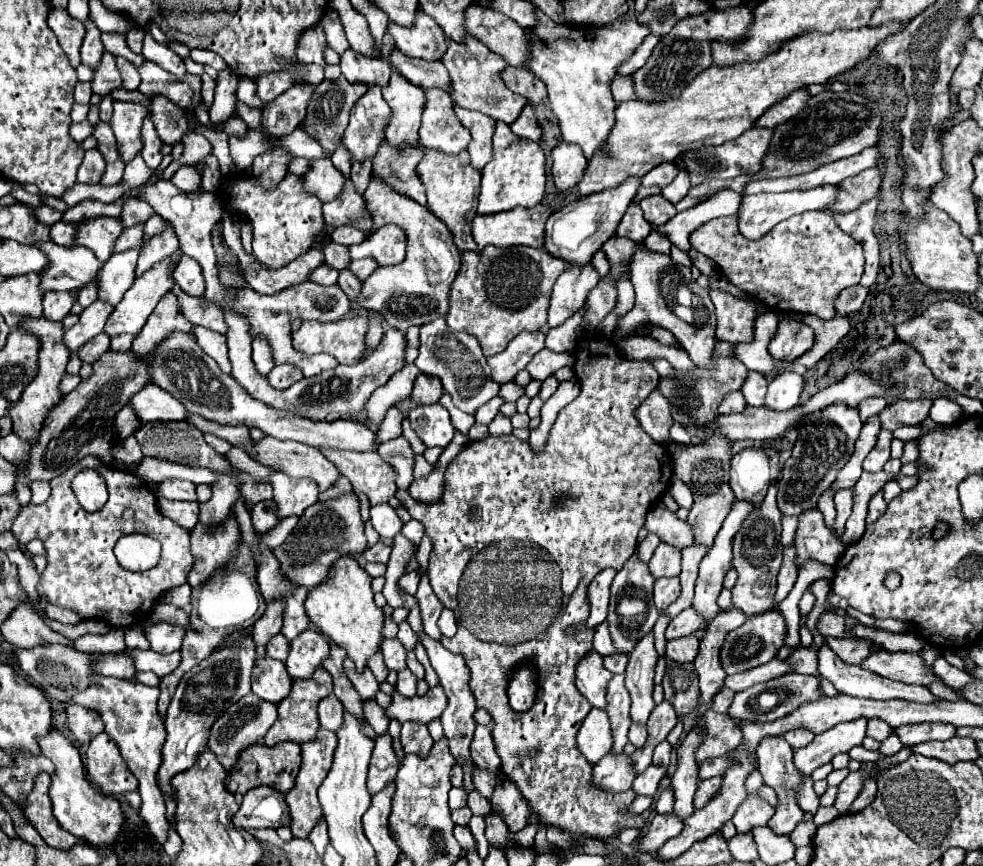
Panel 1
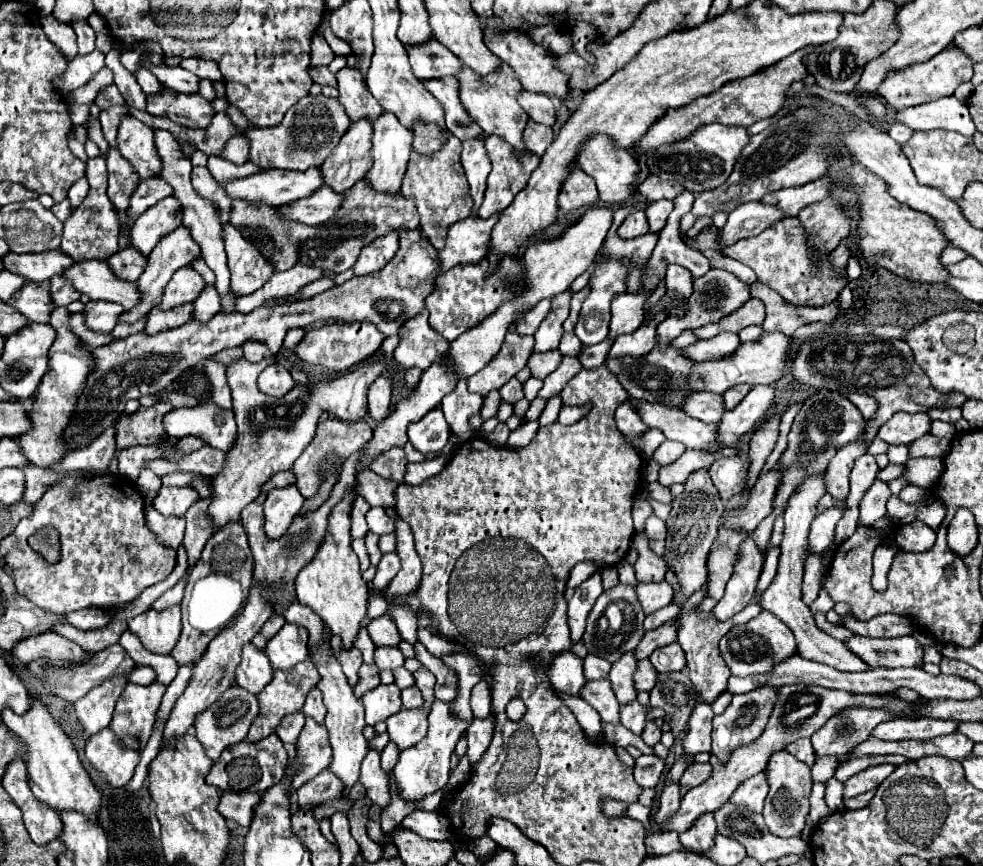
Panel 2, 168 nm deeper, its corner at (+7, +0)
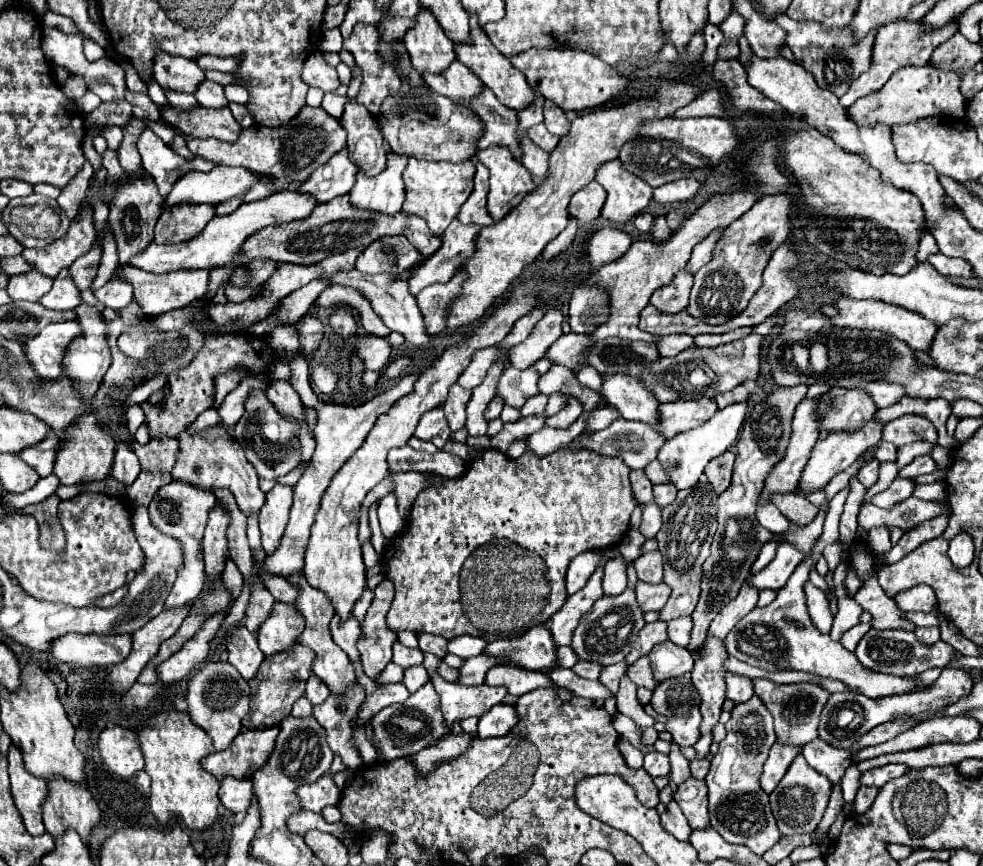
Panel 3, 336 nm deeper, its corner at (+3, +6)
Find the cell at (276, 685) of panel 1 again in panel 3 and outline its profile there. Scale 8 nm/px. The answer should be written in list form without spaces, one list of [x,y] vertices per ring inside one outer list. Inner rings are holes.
[[[236,626],[226,638],[228,662],[236,666],[244,680],[252,680],[264,662],[264,652],[256,644],[256,636],[246,630],[246,626]]]

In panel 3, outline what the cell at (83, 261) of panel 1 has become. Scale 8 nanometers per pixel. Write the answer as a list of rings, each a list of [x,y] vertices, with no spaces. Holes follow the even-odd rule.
[[[122,264],[114,270],[112,280],[124,280],[126,284],[130,284],[134,288],[136,302],[150,316],[164,314],[164,312],[170,312],[176,308],[184,308],[190,302],[208,294],[208,270],[176,270],[176,272],[168,272],[168,274],[152,274],[152,272],[134,268],[130,264]]]

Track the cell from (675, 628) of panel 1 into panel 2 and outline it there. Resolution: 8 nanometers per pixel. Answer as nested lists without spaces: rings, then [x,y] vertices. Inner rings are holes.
[[[664,624],[664,626],[650,630],[642,636],[640,644],[634,648],[634,656],[636,656],[636,660],[644,660],[652,654],[652,650],[666,646],[666,644],[672,644],[672,642],[676,642],[676,630],[674,630],[674,626]]]

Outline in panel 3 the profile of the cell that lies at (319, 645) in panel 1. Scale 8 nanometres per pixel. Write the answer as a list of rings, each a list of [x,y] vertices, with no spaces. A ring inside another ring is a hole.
[[[274,604],[270,618],[258,630],[258,644],[266,656],[286,652],[292,644],[298,644],[300,632],[304,632],[304,616],[292,606]]]

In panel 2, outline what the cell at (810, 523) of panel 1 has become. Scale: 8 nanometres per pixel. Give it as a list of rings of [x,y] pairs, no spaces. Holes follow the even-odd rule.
[[[816,474],[816,476],[806,476],[802,480],[802,484],[798,486],[798,490],[790,496],[788,506],[784,510],[784,520],[786,520],[786,530],[784,530],[784,540],[782,540],[782,554],[780,554],[780,562],[778,562],[778,574],[774,576],[772,584],[760,594],[760,606],[772,614],[776,614],[782,622],[786,622],[794,636],[796,636],[796,644],[798,644],[798,654],[802,658],[832,666],[836,670],[844,670],[844,672],[862,672],[868,670],[868,664],[864,664],[860,658],[856,658],[856,654],[852,654],[844,642],[824,634],[822,630],[818,630],[818,626],[814,624],[814,616],[810,612],[810,608],[802,602],[802,594],[800,594],[800,582],[802,582],[802,574],[804,574],[804,560],[808,556],[806,552],[806,540],[808,540],[808,530],[812,524],[812,518],[816,518],[816,506],[818,500],[826,494],[826,486],[824,486],[824,474]]]

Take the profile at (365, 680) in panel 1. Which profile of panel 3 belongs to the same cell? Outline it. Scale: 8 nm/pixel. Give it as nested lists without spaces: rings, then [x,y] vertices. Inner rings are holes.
[[[334,616],[332,622],[330,622],[330,632],[332,632],[334,642],[348,654],[350,662],[356,662],[356,660],[358,660],[356,642],[358,642],[360,636],[362,636],[360,624],[358,624],[354,618],[348,618],[346,622],[342,622],[338,616]]]

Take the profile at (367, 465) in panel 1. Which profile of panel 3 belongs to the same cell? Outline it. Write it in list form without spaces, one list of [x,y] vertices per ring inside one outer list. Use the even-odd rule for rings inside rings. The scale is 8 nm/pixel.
[[[390,472],[388,476],[394,482],[392,494],[398,500],[398,512],[402,516],[402,520],[406,522],[410,516],[412,502],[418,496],[418,492],[424,488],[424,482],[428,480],[428,476],[420,474],[420,472]]]

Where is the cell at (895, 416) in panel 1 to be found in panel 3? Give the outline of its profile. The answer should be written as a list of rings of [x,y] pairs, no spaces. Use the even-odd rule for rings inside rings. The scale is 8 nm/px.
[[[908,414],[888,422],[882,430],[882,440],[892,442],[894,446],[904,446],[916,440],[936,442],[936,428],[930,420],[924,420],[916,414]]]

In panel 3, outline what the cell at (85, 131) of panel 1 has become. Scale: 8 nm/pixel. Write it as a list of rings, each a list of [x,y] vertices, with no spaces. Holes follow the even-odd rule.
[[[84,164],[82,170],[72,178],[72,182],[68,184],[68,188],[64,188],[58,196],[58,204],[60,208],[68,214],[68,218],[72,220],[76,214],[78,214],[78,208],[82,204],[82,200],[86,198],[86,190],[88,190],[88,182],[90,182],[90,176],[92,176],[92,164]]]

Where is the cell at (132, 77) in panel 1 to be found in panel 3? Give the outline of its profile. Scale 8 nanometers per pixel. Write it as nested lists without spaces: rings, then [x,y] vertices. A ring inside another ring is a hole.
[[[126,90],[126,100],[134,106],[134,116],[144,118],[144,120],[154,120],[154,122],[160,120],[158,106],[152,102],[152,98],[148,94]]]

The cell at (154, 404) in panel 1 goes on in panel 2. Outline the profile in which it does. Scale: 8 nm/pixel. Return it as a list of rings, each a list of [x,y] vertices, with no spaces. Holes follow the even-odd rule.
[[[204,402],[198,408],[176,408],[164,416],[164,428],[170,438],[184,438],[188,434],[200,436],[212,448],[230,450],[236,440],[236,422],[232,410],[220,408],[214,402]]]

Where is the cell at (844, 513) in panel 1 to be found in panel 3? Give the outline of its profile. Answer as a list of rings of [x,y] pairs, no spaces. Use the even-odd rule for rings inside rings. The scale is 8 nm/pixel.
[[[782,542],[778,544],[776,550],[776,558],[758,574],[754,574],[750,578],[750,582],[758,588],[772,588],[772,590],[780,590],[786,580],[790,578],[790,574],[794,572],[794,568],[804,560],[804,552],[800,552],[794,544],[790,542]]]

